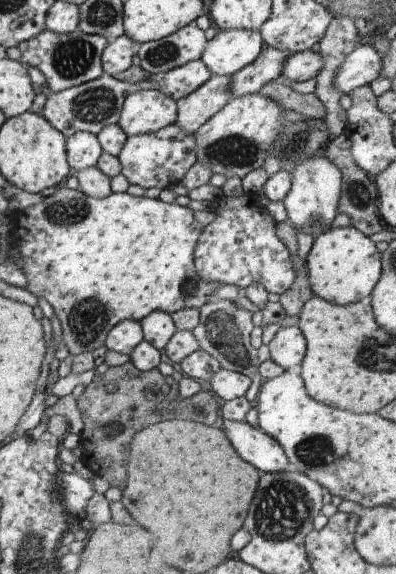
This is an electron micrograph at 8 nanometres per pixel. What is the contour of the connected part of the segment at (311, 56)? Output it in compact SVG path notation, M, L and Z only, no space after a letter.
M311 49L291 54L284 63L282 76L294 82L304 82L317 78L323 67L323 58L319 52Z

